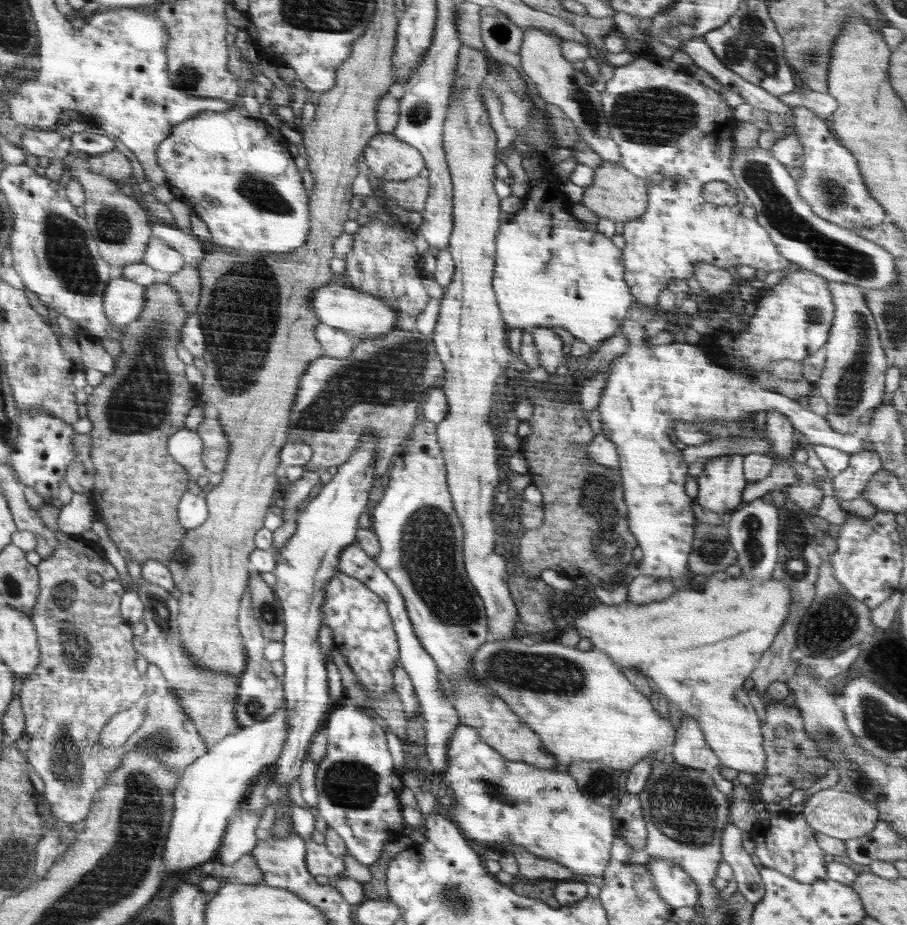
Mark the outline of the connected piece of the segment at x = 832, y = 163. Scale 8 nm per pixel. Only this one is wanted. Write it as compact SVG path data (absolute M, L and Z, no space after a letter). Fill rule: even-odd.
M800 105L793 107L793 110L796 115L796 138L804 147L802 176L800 176L800 180L796 180L802 199L812 207L814 213L823 219L846 227L852 232L856 227L882 224L882 220L888 218L886 210L870 194L869 187L862 178L857 157L849 147L844 148L836 142L836 138L830 134L822 117L819 117L814 111Z

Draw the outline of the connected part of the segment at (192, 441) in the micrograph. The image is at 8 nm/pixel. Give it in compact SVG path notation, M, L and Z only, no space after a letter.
M183 428L169 442L170 452L177 462L180 462L195 480L207 476L210 472L204 465L204 440L198 430Z

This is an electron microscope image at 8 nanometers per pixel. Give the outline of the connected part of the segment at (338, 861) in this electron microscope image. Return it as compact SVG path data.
M313 839L304 841L307 849L306 867L309 874L336 878L344 873L345 866L342 857L334 857L329 854L325 845L317 844Z

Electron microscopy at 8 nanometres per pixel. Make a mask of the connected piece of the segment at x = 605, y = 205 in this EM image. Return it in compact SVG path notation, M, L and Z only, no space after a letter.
M604 162L594 169L592 184L584 188L584 196L580 203L595 212L601 218L609 218L614 222L628 222L646 212L648 206L648 184L646 179L638 178L620 164Z

